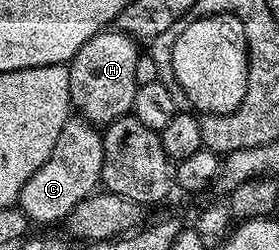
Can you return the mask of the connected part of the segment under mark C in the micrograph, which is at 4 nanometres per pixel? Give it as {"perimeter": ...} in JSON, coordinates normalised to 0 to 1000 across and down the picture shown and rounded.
{"perimeter":[[[258,464],[233,512],[219,512],[219,544],[204,544],[204,576],[190,576],[176,640],[161,640],[161,656],[90,728],[90,752],[75,752],[65,820],[115,892],[215,892],[290,800],[344,772],[366,704],[369,540],[358,508],[294,464]]]}

